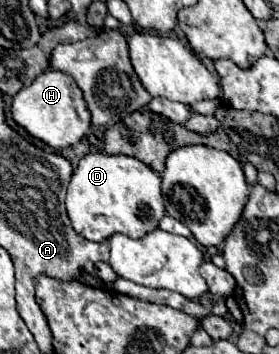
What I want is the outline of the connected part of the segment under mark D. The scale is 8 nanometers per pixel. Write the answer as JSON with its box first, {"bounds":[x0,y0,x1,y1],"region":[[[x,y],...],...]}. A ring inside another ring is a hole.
{"bounds":[66,153,166,241],"region":[[[88,153],[78,161],[74,175],[70,177],[66,211],[74,231],[88,241],[106,241],[114,233],[138,239],[148,231],[154,231],[158,221],[166,215],[160,193],[160,173],[128,155]]]}

